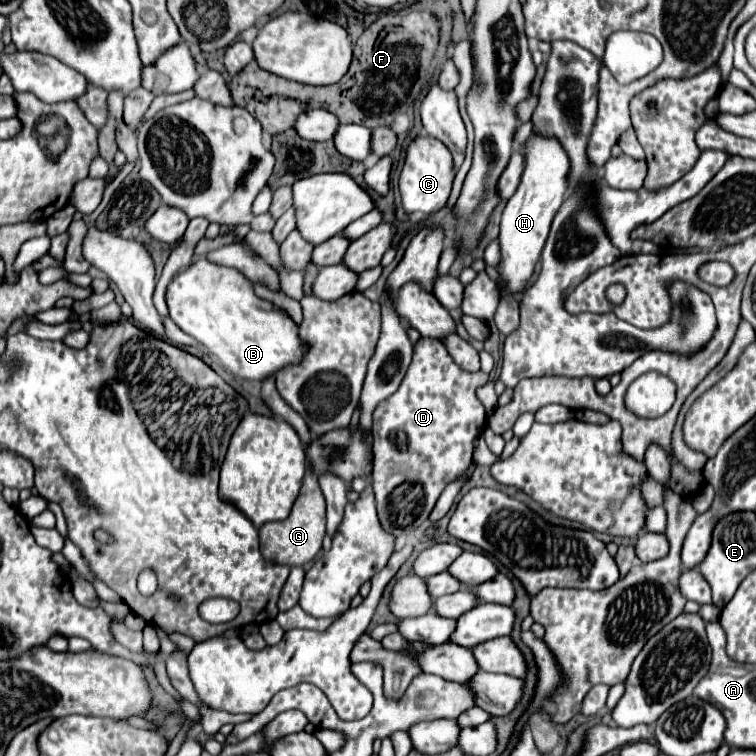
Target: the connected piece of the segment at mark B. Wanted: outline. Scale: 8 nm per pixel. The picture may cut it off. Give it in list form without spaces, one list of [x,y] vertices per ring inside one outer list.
[[[197,258],[191,266],[175,274],[175,278],[167,286],[165,300],[169,306],[171,320],[185,334],[201,342],[207,348],[207,352],[213,358],[217,358],[227,372],[231,372],[241,380],[263,380],[269,374],[275,374],[279,368],[299,362],[305,352],[299,342],[297,324],[293,324],[291,318],[283,314],[279,308],[275,308],[273,304],[267,304],[265,300],[257,298],[253,292],[253,284],[235,268],[213,264],[207,258]]]

